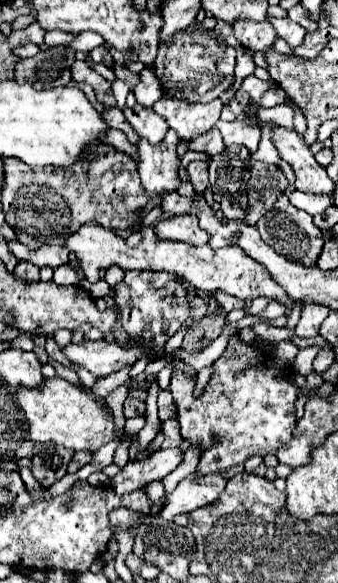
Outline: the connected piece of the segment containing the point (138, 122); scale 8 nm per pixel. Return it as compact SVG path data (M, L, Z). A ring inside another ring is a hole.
M135 105L133 109L125 107L123 115L131 123L131 127L137 131L137 135L149 139L153 145L159 143L169 129L169 125L165 125L163 117L153 113L153 109L147 109L141 105Z

